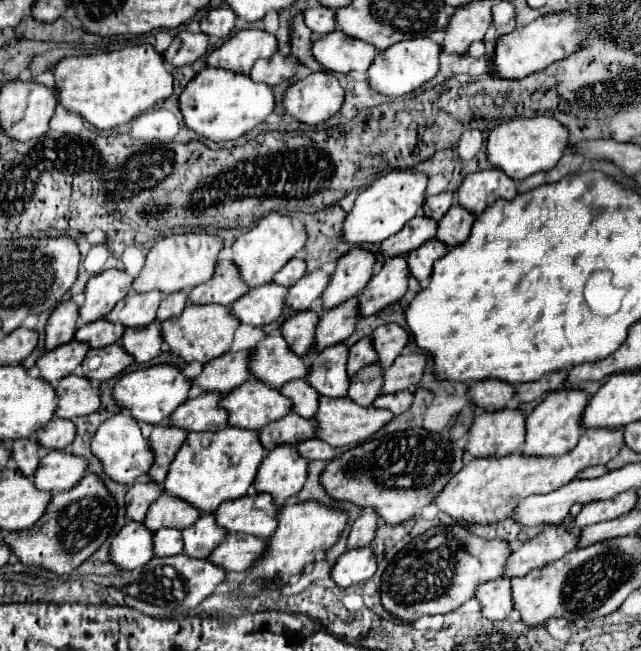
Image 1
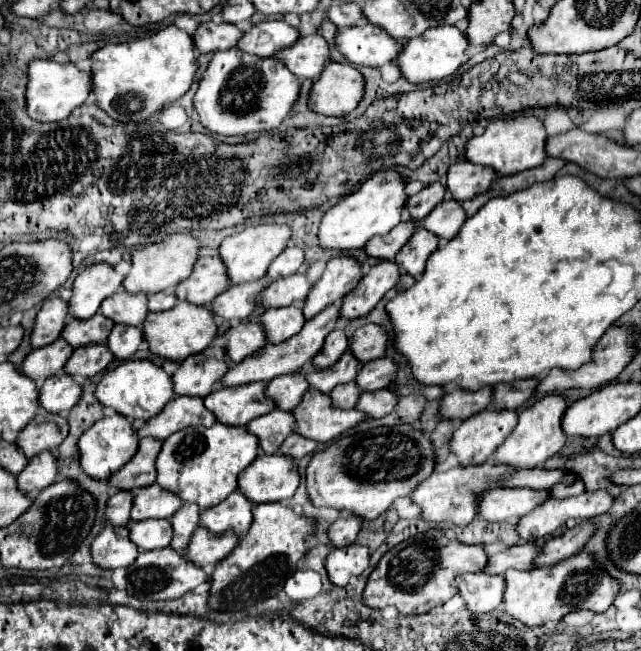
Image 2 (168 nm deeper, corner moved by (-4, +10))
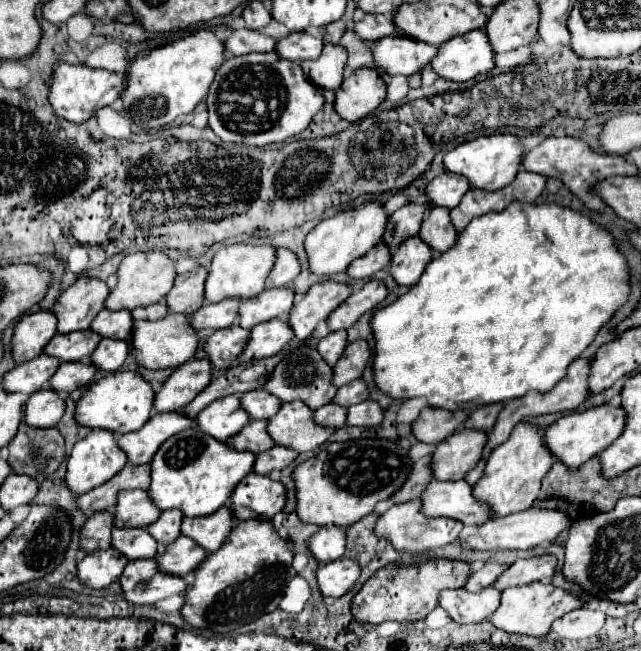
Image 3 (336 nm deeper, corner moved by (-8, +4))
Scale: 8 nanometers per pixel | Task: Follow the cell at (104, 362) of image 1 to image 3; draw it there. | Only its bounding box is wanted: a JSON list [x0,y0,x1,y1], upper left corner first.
[50,361,98,391]

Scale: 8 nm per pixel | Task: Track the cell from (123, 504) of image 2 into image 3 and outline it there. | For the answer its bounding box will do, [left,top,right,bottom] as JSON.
[80,511,114,551]

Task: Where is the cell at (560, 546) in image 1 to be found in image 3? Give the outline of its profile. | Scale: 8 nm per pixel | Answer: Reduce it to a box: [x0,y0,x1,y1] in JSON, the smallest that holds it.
[464,563,510,591]

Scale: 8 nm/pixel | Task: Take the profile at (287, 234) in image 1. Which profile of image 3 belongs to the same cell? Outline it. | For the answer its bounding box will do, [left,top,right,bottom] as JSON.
[206,243,276,303]

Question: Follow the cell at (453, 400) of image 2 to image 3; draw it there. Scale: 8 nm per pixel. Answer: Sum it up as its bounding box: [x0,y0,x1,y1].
[412,407,470,445]

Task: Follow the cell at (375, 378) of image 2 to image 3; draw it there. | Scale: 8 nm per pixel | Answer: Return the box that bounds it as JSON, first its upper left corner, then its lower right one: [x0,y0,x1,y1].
[334,379,370,407]

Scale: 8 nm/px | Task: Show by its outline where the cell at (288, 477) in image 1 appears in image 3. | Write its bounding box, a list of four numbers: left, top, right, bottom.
[232,473,286,519]

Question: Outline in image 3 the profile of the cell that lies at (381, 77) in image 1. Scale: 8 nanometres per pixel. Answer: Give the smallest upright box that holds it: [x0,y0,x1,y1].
[430,29,494,81]

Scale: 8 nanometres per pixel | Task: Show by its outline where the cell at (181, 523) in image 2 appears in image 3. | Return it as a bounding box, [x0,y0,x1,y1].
[148,511,182,545]

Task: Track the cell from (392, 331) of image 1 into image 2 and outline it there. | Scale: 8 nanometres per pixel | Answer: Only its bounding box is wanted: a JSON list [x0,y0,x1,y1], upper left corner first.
[350,323,386,365]

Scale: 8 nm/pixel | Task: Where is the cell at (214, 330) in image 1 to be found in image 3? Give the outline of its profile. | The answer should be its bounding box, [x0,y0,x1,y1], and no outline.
[132,313,198,369]

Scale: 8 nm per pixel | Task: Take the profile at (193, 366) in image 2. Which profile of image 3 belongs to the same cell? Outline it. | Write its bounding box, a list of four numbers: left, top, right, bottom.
[156,359,212,411]

